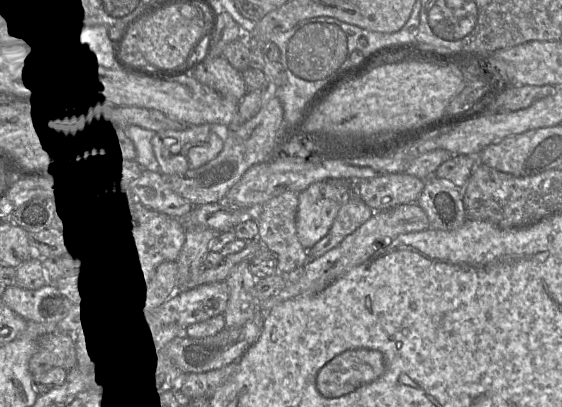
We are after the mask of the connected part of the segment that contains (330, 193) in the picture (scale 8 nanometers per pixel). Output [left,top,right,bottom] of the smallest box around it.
[296,179,350,250]

